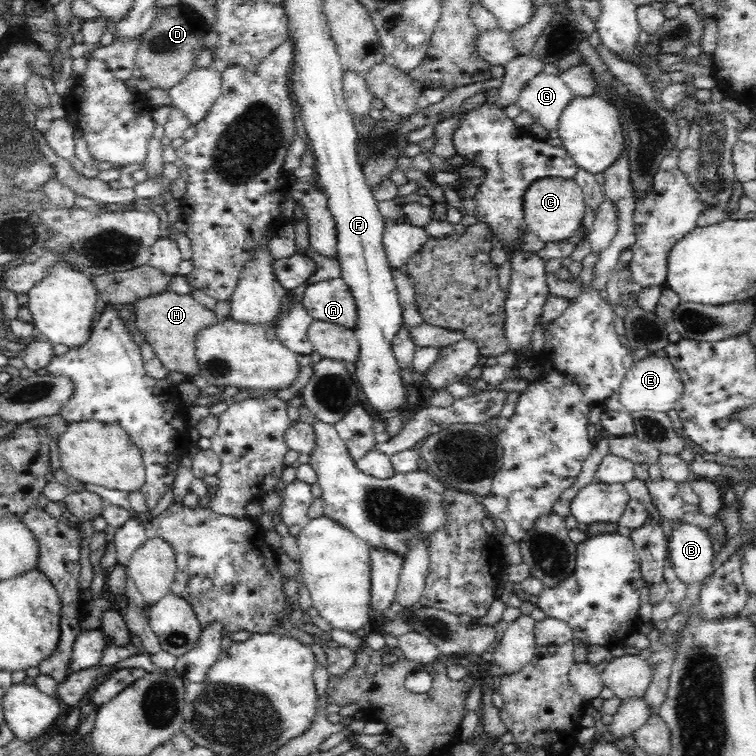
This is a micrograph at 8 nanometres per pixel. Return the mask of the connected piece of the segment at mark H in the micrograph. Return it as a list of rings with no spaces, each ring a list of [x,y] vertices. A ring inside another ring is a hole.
[[[173,291],[161,292],[147,296],[133,303],[135,306],[135,321],[132,326],[143,332],[145,340],[168,372],[178,372],[188,377],[200,373],[200,364],[196,359],[196,334],[216,324],[218,316],[214,311],[197,302],[192,295],[177,294]]]

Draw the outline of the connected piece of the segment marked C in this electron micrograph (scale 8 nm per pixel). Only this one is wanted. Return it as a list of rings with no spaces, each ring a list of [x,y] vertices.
[[[548,177],[535,180],[523,194],[523,211],[528,231],[546,243],[564,242],[582,228],[586,212],[583,192],[576,179]]]

